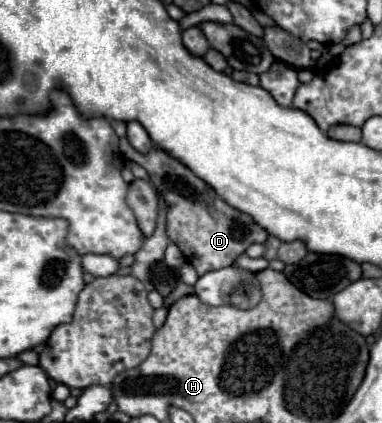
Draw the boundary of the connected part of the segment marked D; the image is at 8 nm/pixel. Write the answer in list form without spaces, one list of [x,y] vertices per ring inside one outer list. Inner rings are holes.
[[[126,137],[120,139],[120,151],[124,157],[142,165],[148,171],[154,189],[162,195],[164,203],[168,205],[166,235],[172,243],[180,247],[182,255],[196,269],[198,275],[230,267],[234,259],[248,249],[248,245],[264,243],[268,239],[268,231],[264,227],[256,225],[250,215],[228,205],[222,197],[216,195],[214,189],[210,189],[206,181],[196,177],[186,165],[170,157],[166,151],[152,149],[148,153],[138,153],[134,151],[134,147],[130,147]],[[206,191],[208,191],[208,203],[206,203]]]

